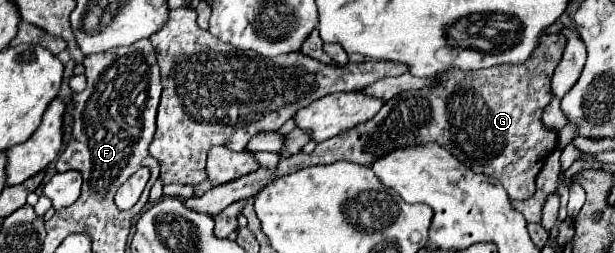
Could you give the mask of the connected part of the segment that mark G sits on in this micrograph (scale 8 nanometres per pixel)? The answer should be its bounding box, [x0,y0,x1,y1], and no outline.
[186,35,564,215]

